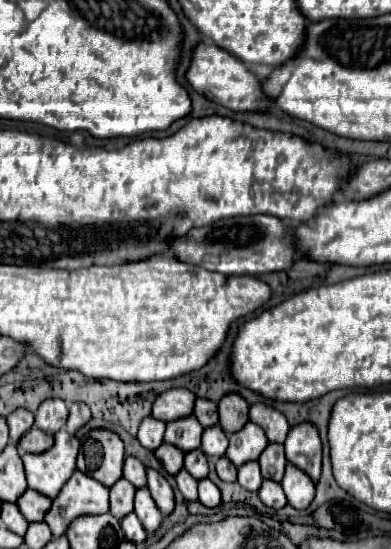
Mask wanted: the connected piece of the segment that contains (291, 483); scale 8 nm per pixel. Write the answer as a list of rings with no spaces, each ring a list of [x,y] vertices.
[[[287,464],[285,468],[285,478],[281,482],[285,496],[289,500],[289,504],[297,510],[305,510],[309,508],[309,504],[315,498],[315,484],[311,482],[311,478],[307,478],[307,474],[303,474],[299,468]]]

